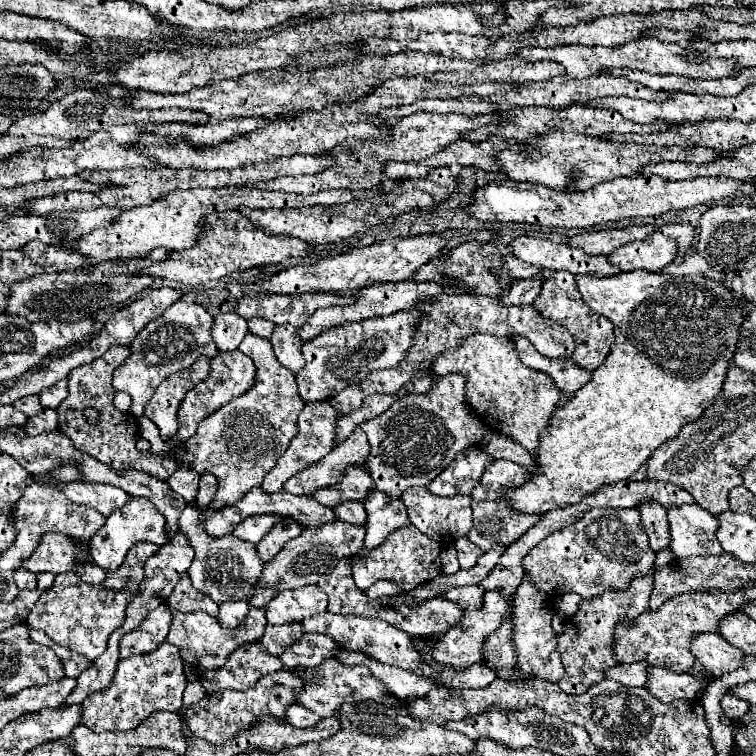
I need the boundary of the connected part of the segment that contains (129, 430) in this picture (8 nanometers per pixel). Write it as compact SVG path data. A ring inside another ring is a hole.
M115 346L109 348L101 358L97 358L91 364L83 364L79 368L75 368L67 378L69 378L69 396L61 402L61 408L57 408L59 414L59 430L69 436L69 440L73 442L73 446L79 452L85 452L89 456L93 456L95 460L109 464L113 470L125 470L125 468L141 468L143 472L149 472L155 478L167 480L179 466L175 460L171 458L161 458L161 456L141 456L135 448L137 442L137 420L133 420L133 414L129 412L119 412L113 406L113 396L115 396L115 388L111 384L113 378L113 370L119 368L127 358L131 356L129 346ZM85 408L97 408L101 412L101 420L99 424L89 424L83 416Z

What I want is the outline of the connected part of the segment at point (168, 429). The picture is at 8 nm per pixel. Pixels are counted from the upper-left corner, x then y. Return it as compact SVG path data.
M209 358L197 360L193 368L177 372L157 388L157 392L145 404L145 416L157 424L163 440L171 440L177 434L177 410L191 388L209 376Z

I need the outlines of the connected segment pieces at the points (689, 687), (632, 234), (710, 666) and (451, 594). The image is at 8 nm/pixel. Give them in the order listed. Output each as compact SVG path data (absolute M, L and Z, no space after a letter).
M653 666L649 672L647 690L653 692L653 696L657 696L661 702L673 702L677 698L693 700L695 694L705 692L705 688L707 688L705 680L693 678L687 672L675 674L667 668L657 668L657 666Z
M629 226L629 228L619 228L619 230L599 230L599 232L585 232L569 240L571 246L583 248L591 256L609 256L613 254L619 246L625 242L633 240L645 240L649 234L657 232L655 226Z
M719 634L697 636L697 640L693 640L693 654L697 656L697 664L713 672L717 678L743 666L745 662L745 654L739 648L733 648Z
M477 584L477 586L451 588L441 598L447 598L447 600L453 600L453 602L461 604L461 608L465 608L465 610L479 610L481 602L483 602L483 594L485 594L485 590Z

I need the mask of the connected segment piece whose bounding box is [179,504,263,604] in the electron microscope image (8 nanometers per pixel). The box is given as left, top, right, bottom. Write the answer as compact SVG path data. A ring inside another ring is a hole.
M187 504L179 516L179 528L189 536L189 542L193 544L193 550L195 550L193 564L187 570L193 586L199 592L205 592L215 604L225 604L231 600L233 602L247 600L251 590L259 582L261 570L263 570L263 564L257 560L255 544L245 542L231 534L223 538L211 538L197 518L199 518L199 512L191 504Z

